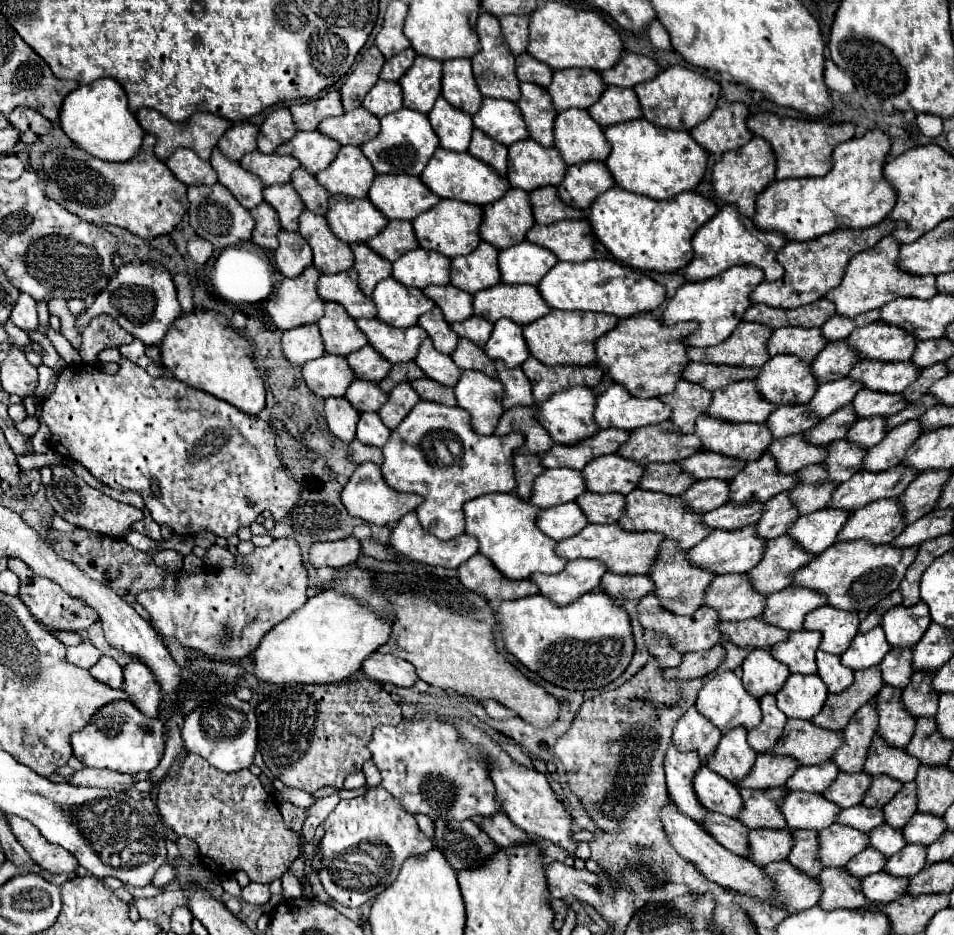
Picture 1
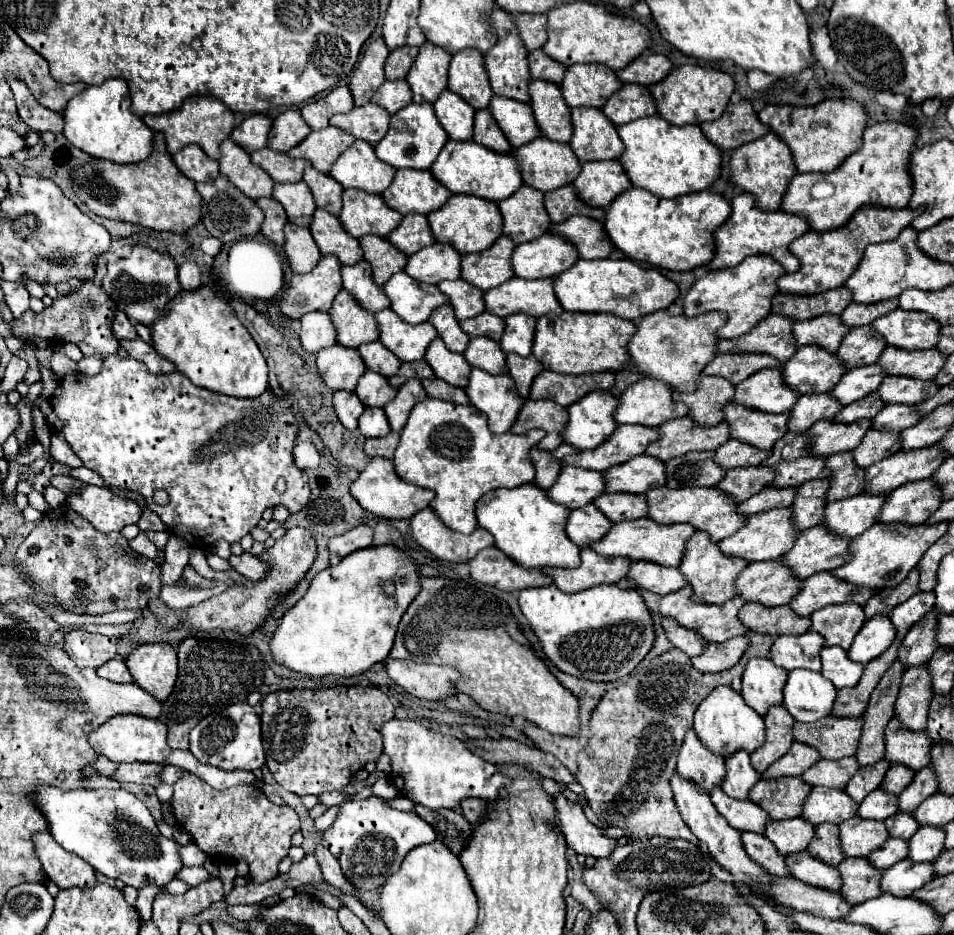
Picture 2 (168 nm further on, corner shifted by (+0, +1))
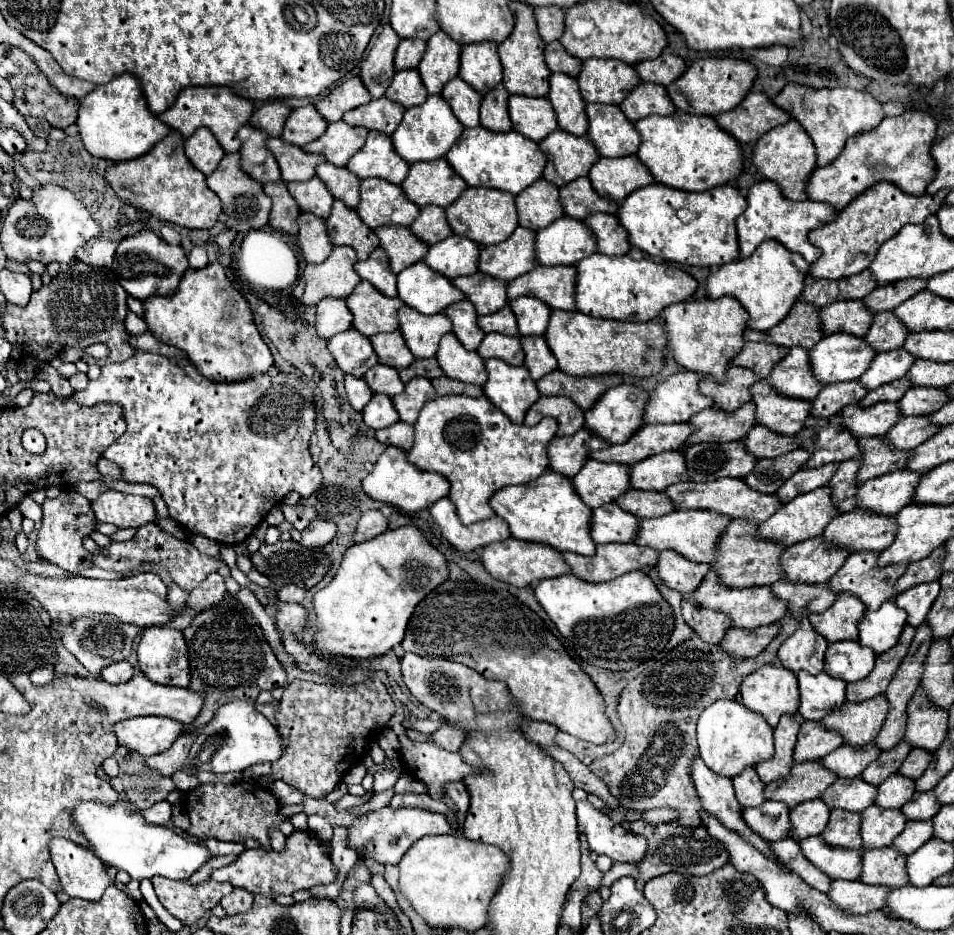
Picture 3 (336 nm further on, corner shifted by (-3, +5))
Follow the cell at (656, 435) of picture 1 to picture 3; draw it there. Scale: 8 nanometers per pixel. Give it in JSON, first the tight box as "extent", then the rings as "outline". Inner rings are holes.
{"extent":[688,401,758,445],"outline":[[[748,401],[744,407],[736,409],[734,413],[726,413],[720,409],[704,409],[696,413],[690,423],[696,427],[694,435],[690,435],[688,445],[696,443],[724,443],[744,439],[748,431],[758,425],[754,419],[756,407]]]}

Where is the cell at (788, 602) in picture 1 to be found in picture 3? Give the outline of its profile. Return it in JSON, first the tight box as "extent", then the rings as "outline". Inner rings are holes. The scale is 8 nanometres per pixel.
{"extent":[826,551,908,611],"outline":[[[858,551],[856,555],[850,555],[826,585],[836,593],[860,597],[868,611],[880,609],[884,601],[896,597],[894,583],[904,575],[908,563],[904,563],[904,567],[876,567],[876,555],[880,553]]]}

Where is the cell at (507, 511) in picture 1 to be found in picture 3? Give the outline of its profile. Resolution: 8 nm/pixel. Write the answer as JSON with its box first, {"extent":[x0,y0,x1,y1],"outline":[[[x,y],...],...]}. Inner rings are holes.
{"extent":[490,469,596,555],"outline":[[[548,469],[538,479],[526,485],[502,487],[490,499],[490,507],[496,511],[496,515],[500,515],[510,525],[512,537],[516,539],[544,543],[560,553],[564,551],[572,551],[580,555],[596,553],[596,545],[588,535],[588,515],[592,515],[592,509],[588,509],[588,505],[576,495],[576,489],[572,487],[572,479],[568,479],[566,475]]]}

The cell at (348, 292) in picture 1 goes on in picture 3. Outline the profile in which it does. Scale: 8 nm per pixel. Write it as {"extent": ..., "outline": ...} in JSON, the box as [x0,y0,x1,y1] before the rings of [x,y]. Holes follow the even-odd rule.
{"extent":[354,247,398,297],"outline":[[[382,247],[374,249],[368,259],[358,261],[354,265],[354,269],[362,279],[370,281],[380,293],[384,293],[388,297],[398,295],[398,291],[396,291],[396,273],[392,273],[390,259],[388,259],[388,255],[384,253]]]}

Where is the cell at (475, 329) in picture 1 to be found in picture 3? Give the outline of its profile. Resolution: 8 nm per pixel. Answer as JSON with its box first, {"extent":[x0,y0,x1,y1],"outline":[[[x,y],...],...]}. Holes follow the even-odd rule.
{"extent":[478,305,520,337],"outline":[[[508,305],[498,313],[492,313],[492,315],[486,315],[486,317],[478,317],[478,325],[486,333],[496,331],[496,333],[520,337],[518,327],[516,327],[516,317],[512,315],[512,309]]]}

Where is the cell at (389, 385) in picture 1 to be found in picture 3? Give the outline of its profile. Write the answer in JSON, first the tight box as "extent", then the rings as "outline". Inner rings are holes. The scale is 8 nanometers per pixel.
{"extent":[400,357,444,383],"outline":[[[430,357],[430,359],[416,359],[410,367],[406,367],[406,369],[400,371],[400,379],[404,383],[408,383],[414,377],[436,379],[436,377],[442,377],[442,375],[444,375],[444,371],[440,369],[440,365],[438,365],[438,361],[434,357]]]}

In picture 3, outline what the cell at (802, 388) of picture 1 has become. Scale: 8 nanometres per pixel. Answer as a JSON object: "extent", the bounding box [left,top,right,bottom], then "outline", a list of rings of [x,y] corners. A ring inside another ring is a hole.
{"extent":[810,333,876,385],"outline":[[[844,333],[826,335],[810,351],[812,373],[824,385],[860,379],[874,357],[876,351],[872,351],[864,339]]]}

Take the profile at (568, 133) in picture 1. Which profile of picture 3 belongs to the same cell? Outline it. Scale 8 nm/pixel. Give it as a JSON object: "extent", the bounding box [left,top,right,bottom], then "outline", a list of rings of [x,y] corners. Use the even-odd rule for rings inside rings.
{"extent":[586,103,642,157],"outline":[[[588,103],[586,113],[590,119],[588,137],[602,157],[626,157],[638,151],[642,137],[618,105]]]}

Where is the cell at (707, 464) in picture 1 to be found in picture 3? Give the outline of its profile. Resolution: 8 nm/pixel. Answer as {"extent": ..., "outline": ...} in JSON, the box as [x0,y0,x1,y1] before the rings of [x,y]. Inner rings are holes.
{"extent":[746,427,800,459],"outline":[[[754,427],[746,439],[746,449],[756,455],[758,459],[774,459],[778,455],[790,453],[792,449],[800,447],[800,439],[796,439],[796,435],[772,435],[772,431],[768,431],[768,427]]]}

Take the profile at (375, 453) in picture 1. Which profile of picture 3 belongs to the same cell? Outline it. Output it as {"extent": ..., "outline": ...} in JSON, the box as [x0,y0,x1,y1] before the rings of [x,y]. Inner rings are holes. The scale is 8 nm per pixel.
{"extent":[376,423,414,451],"outline":[[[394,423],[392,427],[386,427],[386,429],[378,429],[376,431],[376,439],[380,443],[386,443],[386,445],[396,445],[404,451],[410,451],[412,449],[412,443],[414,443],[414,427],[408,425],[408,423]]]}

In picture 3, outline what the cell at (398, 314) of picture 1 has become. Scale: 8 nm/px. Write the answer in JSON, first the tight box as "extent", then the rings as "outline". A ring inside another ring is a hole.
{"extent":[398,261,466,315],"outline":[[[424,261],[410,265],[398,273],[398,297],[424,315],[440,313],[450,303],[462,301],[466,295],[448,281],[448,277],[432,271]]]}

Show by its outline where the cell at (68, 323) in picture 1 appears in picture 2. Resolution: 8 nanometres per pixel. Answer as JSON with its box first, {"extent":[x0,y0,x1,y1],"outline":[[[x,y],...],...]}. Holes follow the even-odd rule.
{"extent":[79,355,103,375],"outline":[[[89,355],[79,361],[79,371],[85,375],[95,375],[103,367],[103,359],[99,355]]]}

